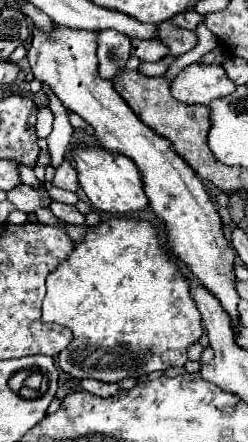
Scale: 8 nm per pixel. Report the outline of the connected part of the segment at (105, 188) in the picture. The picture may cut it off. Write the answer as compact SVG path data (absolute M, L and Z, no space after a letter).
M72 145L70 151L70 159L74 161L74 167L78 171L78 183L84 189L84 193L88 195L88 199L92 201L92 207L106 211L106 213L118 213L118 215L128 215L128 213L136 213L142 211L148 205L148 197L144 193L144 181L142 181L142 173L138 169L138 165L120 153L110 153L106 149L100 149L102 155L102 163L98 167L90 167L86 165L80 157L78 151L80 147Z

